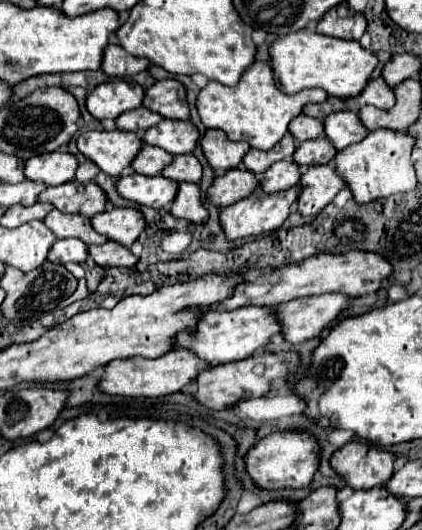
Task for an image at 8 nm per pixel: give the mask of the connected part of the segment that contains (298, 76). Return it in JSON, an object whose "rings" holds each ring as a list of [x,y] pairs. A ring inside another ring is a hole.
{"rings":[[[310,29],[276,39],[270,45],[270,57],[276,83],[282,91],[298,93],[302,89],[320,87],[334,97],[356,97],[368,85],[370,75],[378,65],[378,57],[372,51],[366,51],[358,41],[336,39]]]}

